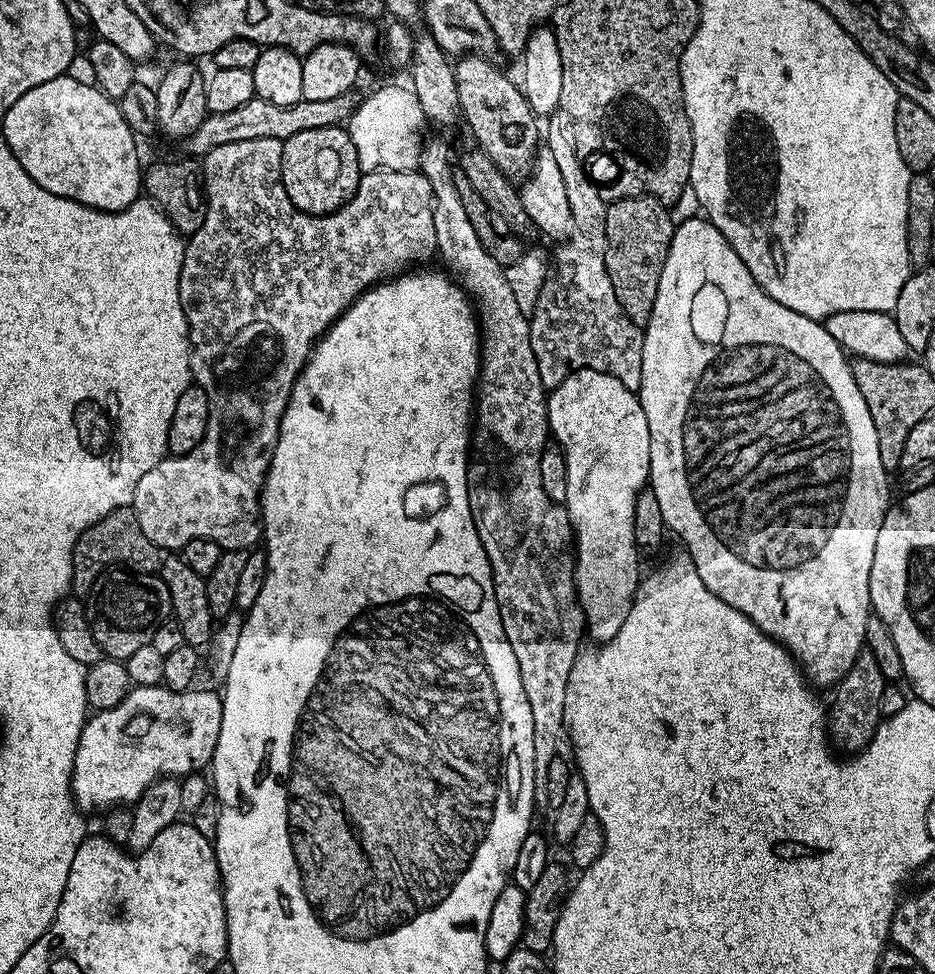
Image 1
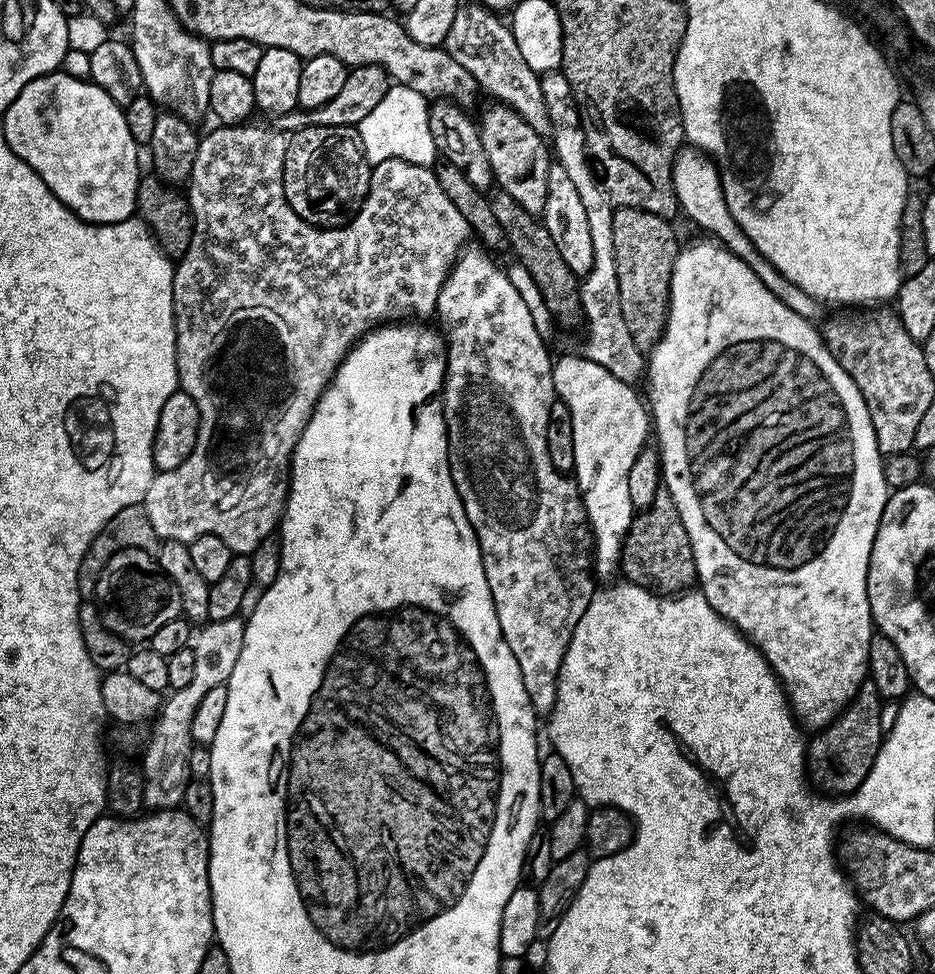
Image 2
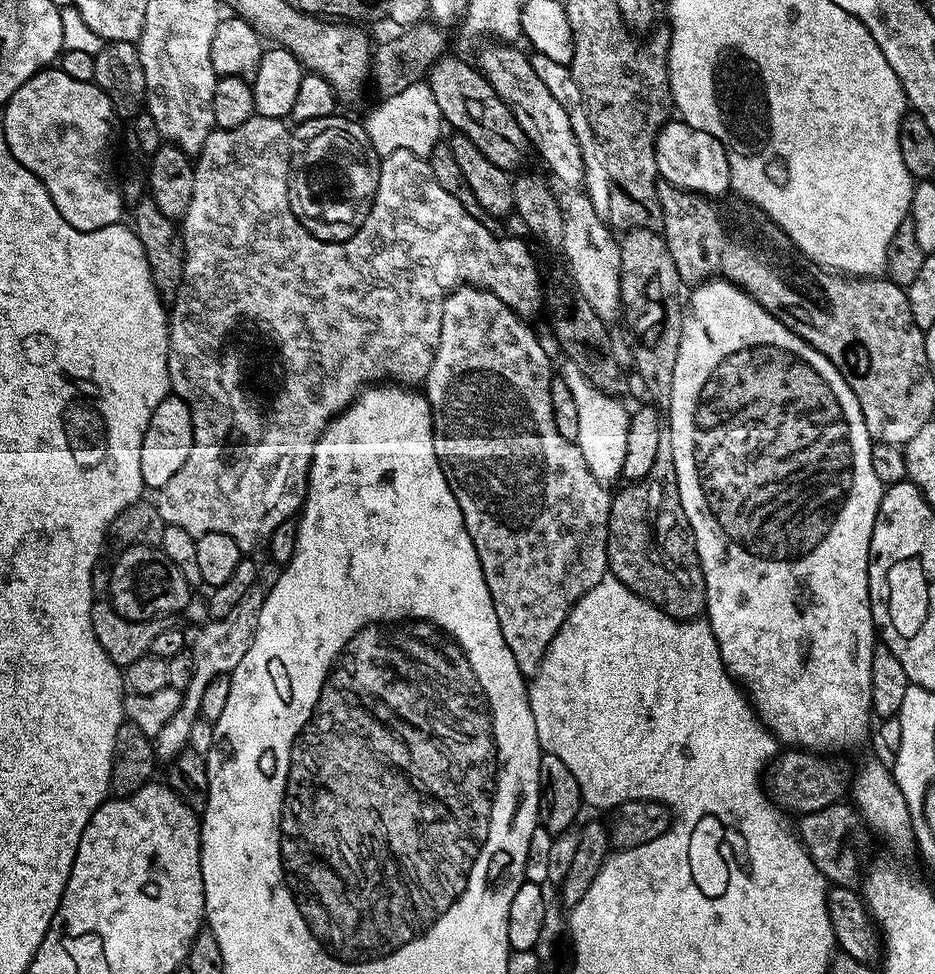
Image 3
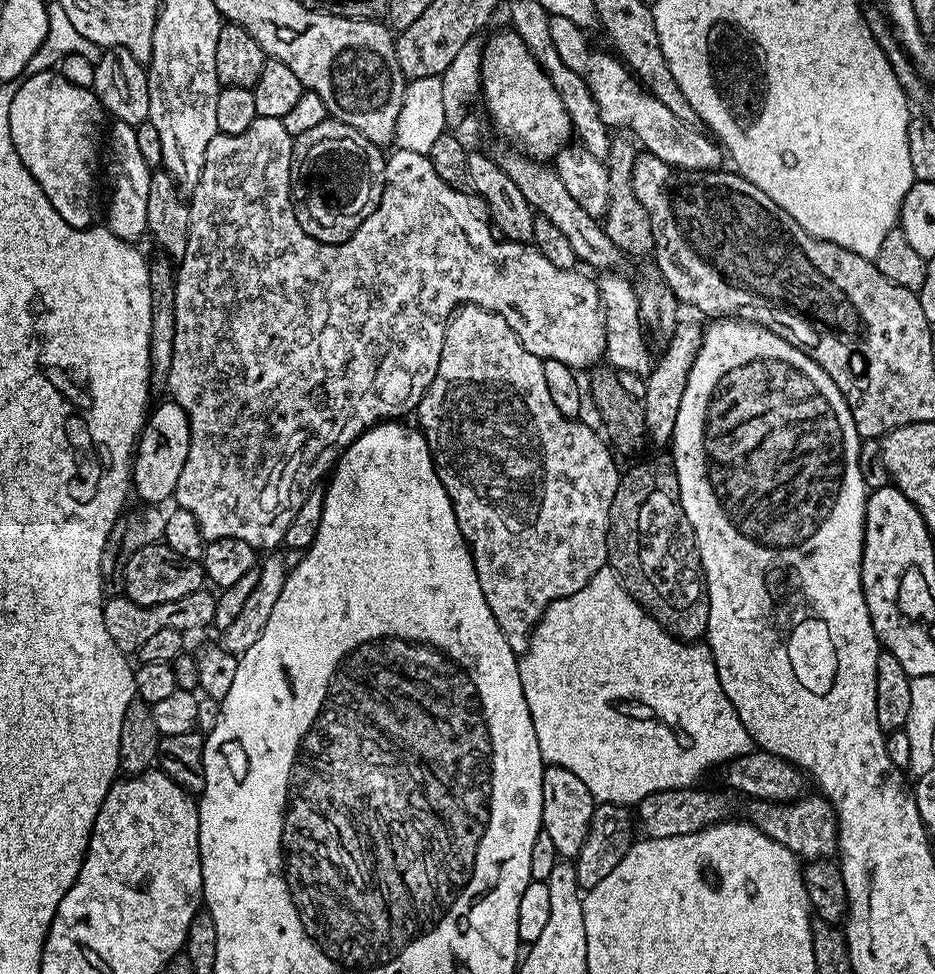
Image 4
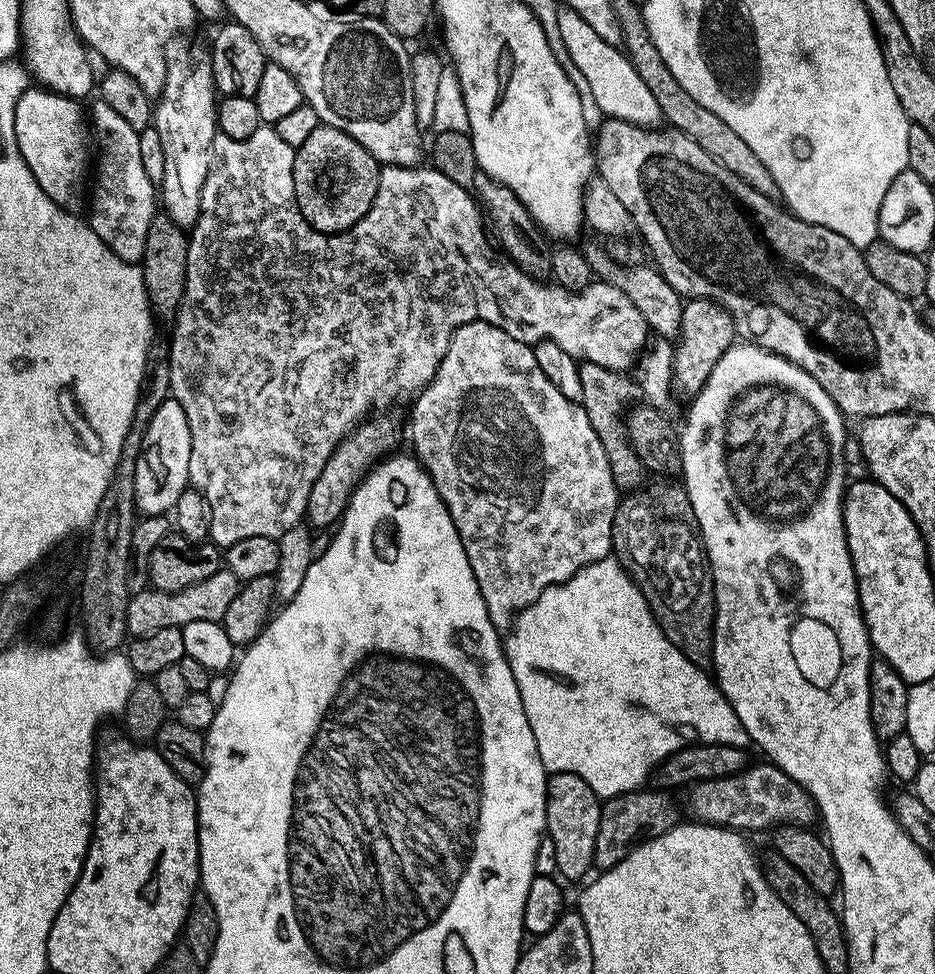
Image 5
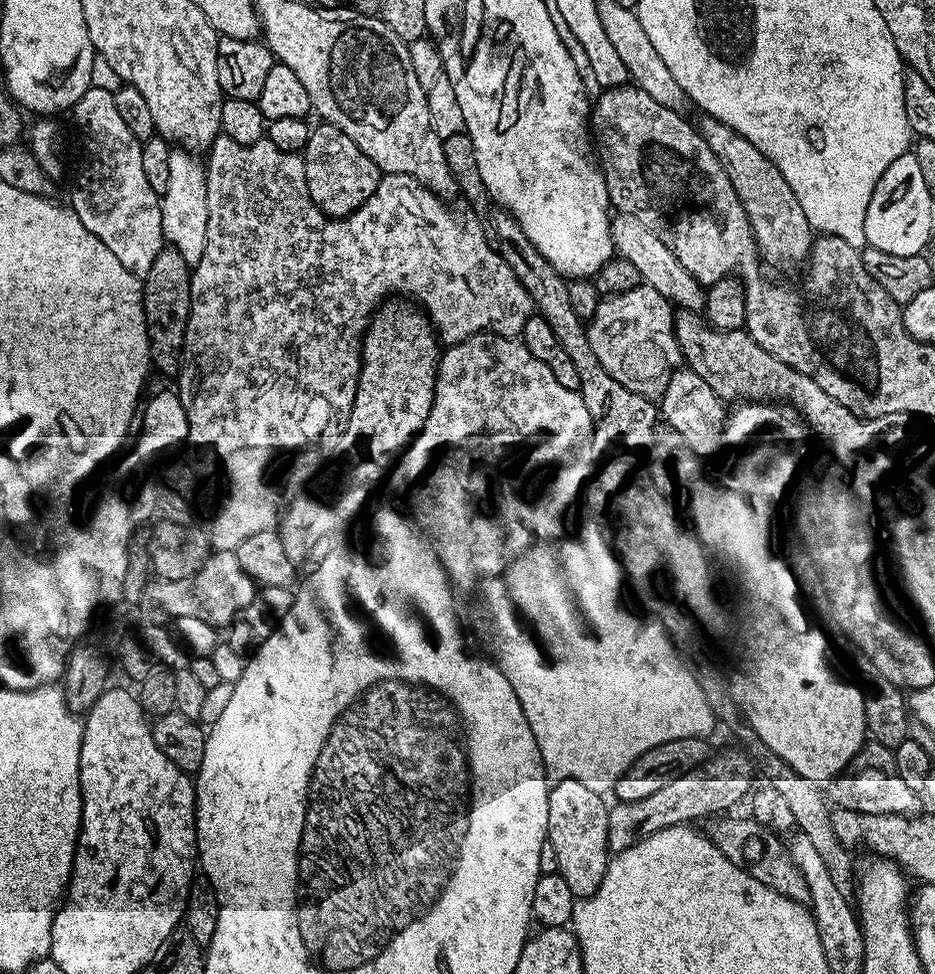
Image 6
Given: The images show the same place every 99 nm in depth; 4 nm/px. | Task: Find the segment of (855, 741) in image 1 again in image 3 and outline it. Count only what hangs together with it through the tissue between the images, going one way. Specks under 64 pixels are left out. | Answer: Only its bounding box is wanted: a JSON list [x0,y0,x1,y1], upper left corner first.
[762,750,850,817]

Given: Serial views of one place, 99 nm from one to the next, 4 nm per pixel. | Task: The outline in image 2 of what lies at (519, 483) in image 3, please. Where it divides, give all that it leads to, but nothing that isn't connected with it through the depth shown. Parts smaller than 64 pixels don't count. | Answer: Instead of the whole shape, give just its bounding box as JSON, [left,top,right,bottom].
[435,246,598,714]

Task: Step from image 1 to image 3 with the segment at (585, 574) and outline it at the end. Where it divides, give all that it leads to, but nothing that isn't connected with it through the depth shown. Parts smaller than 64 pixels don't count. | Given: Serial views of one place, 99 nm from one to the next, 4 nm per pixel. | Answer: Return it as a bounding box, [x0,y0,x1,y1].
[562,363,629,482]

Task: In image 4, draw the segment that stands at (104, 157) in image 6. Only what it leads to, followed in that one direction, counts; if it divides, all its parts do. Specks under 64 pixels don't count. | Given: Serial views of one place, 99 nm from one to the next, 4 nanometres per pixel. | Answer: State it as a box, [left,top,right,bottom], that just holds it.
[106,123,153,242]

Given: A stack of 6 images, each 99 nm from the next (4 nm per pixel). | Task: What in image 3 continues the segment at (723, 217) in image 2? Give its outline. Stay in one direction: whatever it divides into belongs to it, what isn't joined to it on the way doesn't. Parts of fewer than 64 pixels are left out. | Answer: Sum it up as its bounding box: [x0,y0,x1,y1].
[656,118,731,198]

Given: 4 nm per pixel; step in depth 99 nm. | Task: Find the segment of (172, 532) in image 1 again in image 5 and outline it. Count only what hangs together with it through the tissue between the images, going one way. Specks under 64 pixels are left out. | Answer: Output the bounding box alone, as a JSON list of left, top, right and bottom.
[170,126,650,550]

